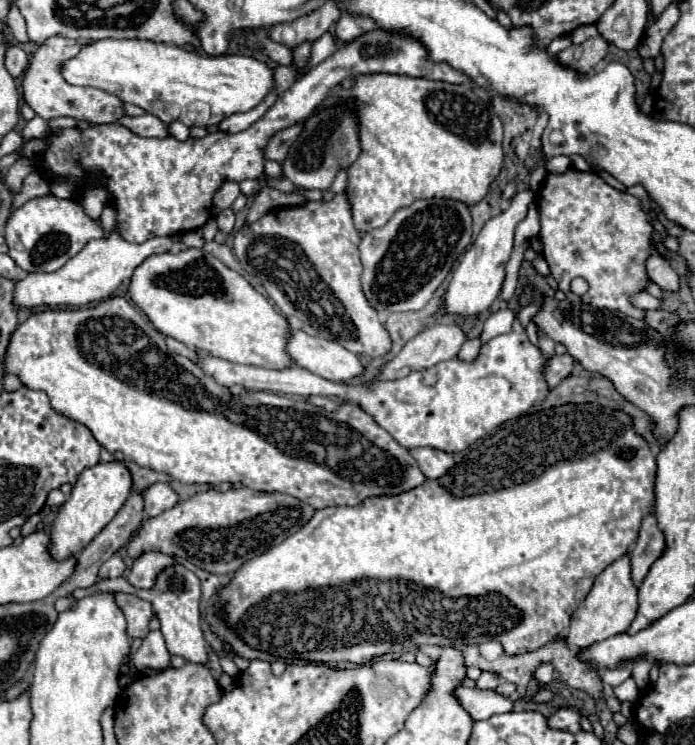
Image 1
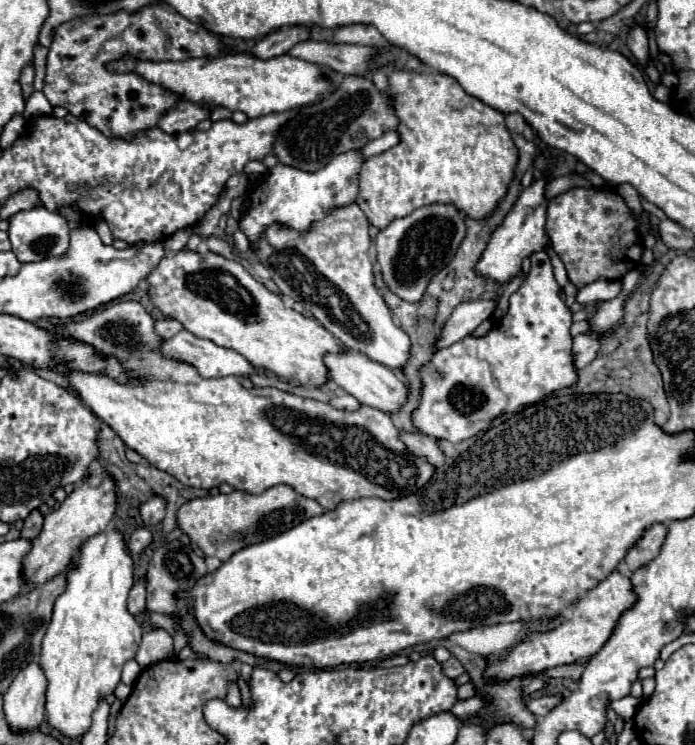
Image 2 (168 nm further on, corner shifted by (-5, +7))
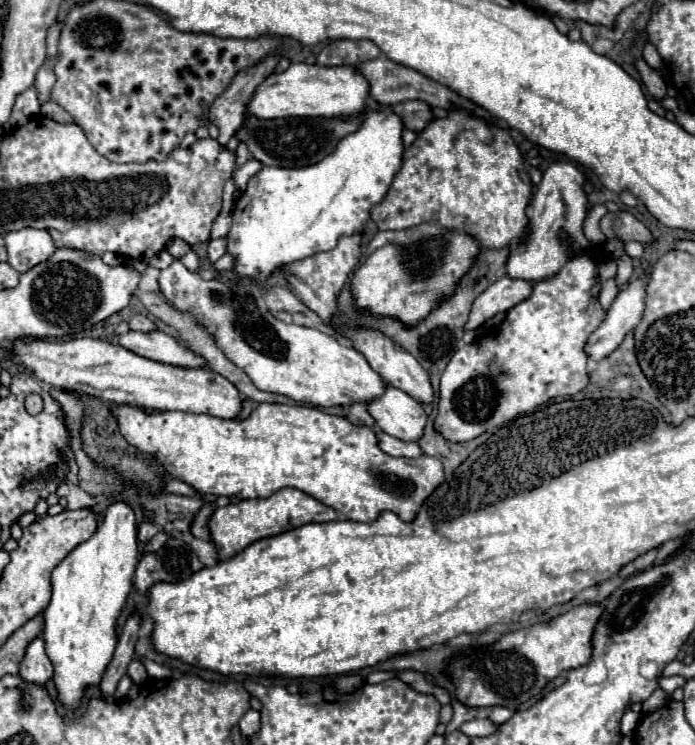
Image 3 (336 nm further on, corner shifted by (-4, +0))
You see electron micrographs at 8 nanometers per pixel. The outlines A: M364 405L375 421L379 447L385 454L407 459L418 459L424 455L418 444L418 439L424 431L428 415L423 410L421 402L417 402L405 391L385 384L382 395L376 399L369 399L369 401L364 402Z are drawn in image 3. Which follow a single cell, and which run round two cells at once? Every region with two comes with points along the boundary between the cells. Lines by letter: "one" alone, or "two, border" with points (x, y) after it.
A: two, border (377, 430), (383, 430), (403, 440), (415, 440), (417, 442)

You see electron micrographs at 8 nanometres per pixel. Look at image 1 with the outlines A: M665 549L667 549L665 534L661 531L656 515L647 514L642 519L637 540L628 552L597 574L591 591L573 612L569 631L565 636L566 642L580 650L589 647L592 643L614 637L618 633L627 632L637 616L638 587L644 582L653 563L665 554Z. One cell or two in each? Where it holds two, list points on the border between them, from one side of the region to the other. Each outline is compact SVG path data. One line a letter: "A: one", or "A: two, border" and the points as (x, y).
A: two, border (628, 552), (627, 554), (631, 562), (630, 577), (637, 588)

